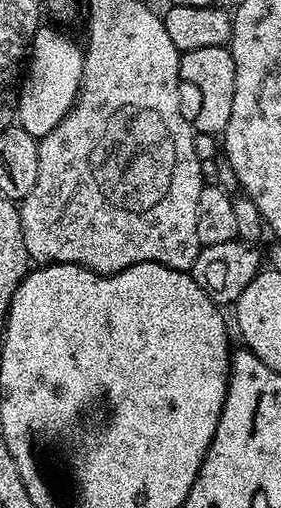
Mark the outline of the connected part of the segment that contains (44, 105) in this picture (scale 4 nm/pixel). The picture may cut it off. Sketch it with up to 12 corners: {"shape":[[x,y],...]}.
{"shape":[[37,28],[18,124],[45,136],[72,109],[84,48]]}

